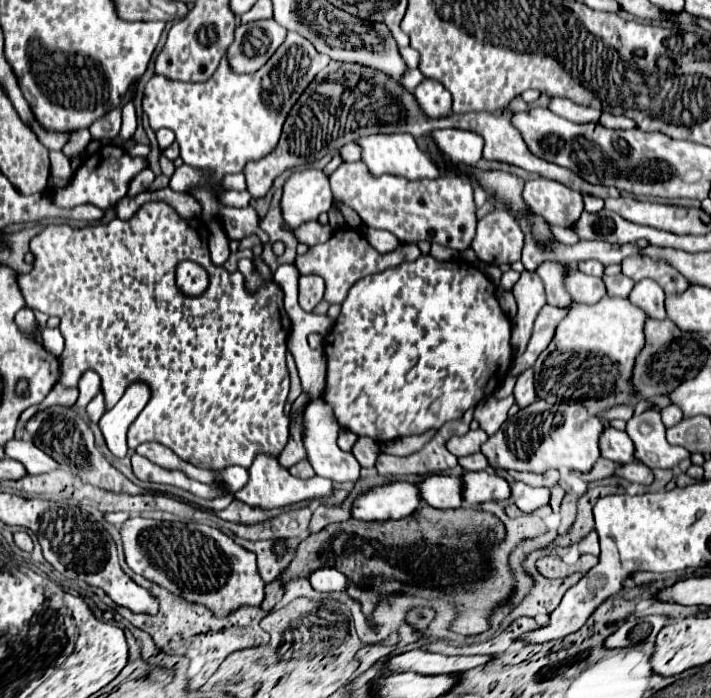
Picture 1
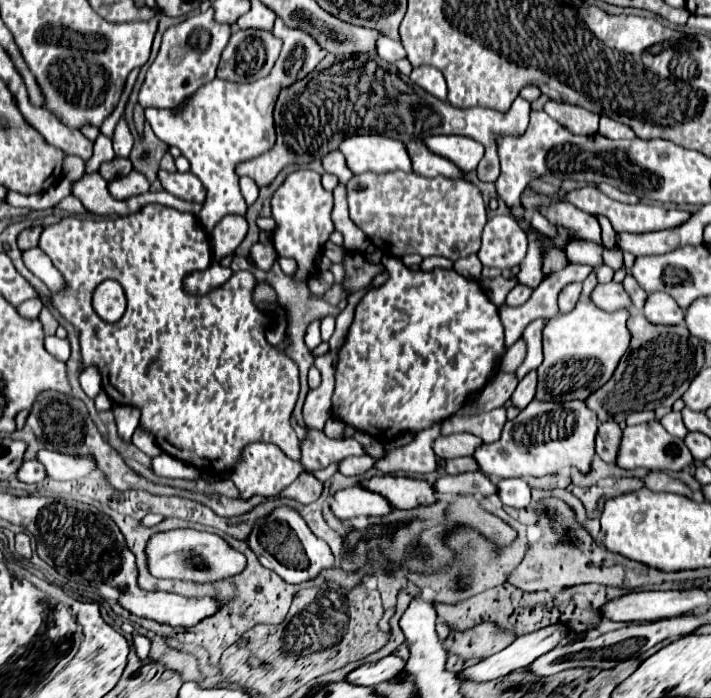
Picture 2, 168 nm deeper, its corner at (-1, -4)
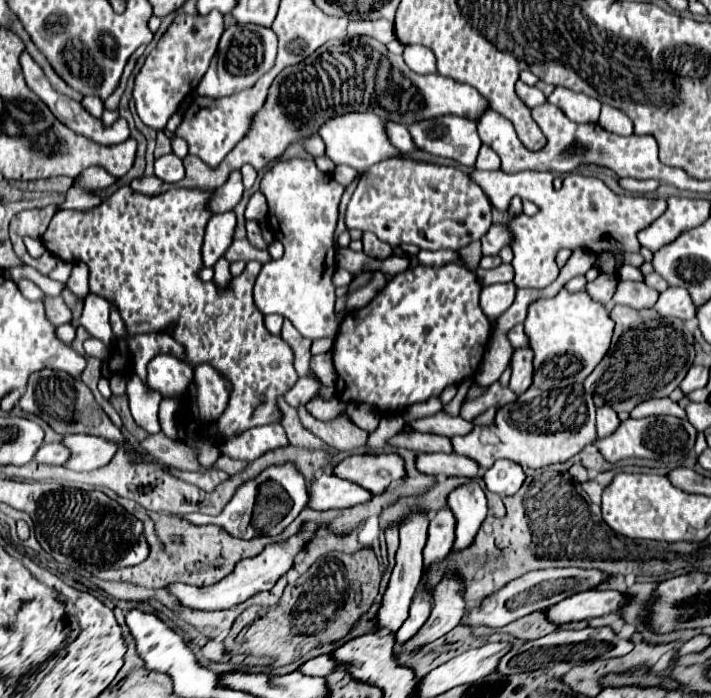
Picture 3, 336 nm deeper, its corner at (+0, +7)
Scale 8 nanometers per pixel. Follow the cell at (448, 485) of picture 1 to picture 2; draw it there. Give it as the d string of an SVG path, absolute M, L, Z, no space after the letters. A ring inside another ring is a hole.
M391 474L373 476L369 480L363 480L361 486L365 490L385 496L385 500L391 502L393 508L417 508L421 504L435 502L433 486L425 480L409 476L391 476Z

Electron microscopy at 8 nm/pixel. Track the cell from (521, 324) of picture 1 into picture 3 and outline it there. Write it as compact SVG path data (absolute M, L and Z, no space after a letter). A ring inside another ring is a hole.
M514 283L488 285L482 289L482 295L480 295L482 311L490 317L490 321L494 321L496 317L500 317L508 309L508 305L514 301L514 297L516 297Z

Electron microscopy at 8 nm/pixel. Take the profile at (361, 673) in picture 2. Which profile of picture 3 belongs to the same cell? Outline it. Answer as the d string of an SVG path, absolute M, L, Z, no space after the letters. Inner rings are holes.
M320 655L320 657L314 657L314 659L306 661L300 667L300 671L306 673L306 675L322 675L324 677L324 675L330 675L330 671L336 671L340 667L344 667L342 661L334 663L334 659L330 655Z

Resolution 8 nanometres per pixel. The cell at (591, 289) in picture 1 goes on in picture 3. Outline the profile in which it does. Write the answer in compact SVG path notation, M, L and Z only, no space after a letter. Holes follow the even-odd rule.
M618 281L612 303L614 305L628 305L634 309L652 307L658 299L658 291L650 289L646 283L634 283L634 281Z

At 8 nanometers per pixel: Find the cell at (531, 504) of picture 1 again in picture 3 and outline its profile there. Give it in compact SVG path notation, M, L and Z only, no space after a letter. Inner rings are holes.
M502 459L496 461L486 473L484 473L484 483L492 493L498 493L502 497L506 495L514 495L522 483L524 483L526 475L522 471L522 467L514 461Z

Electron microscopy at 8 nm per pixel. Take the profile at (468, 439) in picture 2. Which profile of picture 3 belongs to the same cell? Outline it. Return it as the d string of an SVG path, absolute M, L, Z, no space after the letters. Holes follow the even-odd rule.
M440 411L432 417L424 417L418 421L410 423L414 427L414 431L422 431L422 433L436 433L436 435L446 435L446 437L454 437L454 435L466 435L474 429L474 425L462 417L450 417L448 413Z

